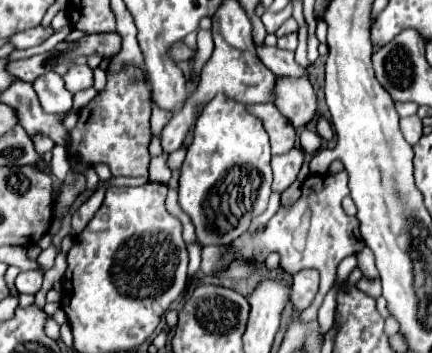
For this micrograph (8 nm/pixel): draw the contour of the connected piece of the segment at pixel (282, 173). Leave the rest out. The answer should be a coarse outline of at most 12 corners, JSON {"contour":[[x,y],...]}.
{"contour":[[293,147],[271,159],[275,193],[283,193],[299,175],[303,151]]}

